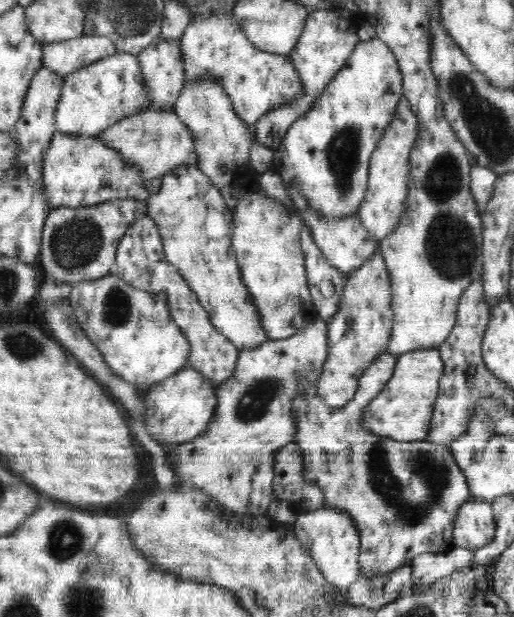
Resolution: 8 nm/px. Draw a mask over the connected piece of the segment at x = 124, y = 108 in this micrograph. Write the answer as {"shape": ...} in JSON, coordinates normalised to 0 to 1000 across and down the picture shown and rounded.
{"shape":[[[228,84],[123,128],[107,185],[109,211],[121,217],[187,222],[187,217],[222,204],[233,193],[286,180],[296,169],[267,88]]]}

